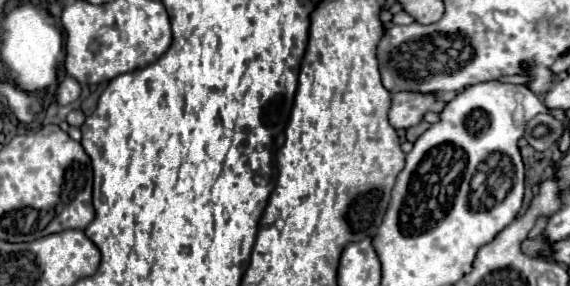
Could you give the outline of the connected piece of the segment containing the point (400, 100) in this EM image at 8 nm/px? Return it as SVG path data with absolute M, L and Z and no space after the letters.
M396 92L392 94L392 108L390 108L390 124L396 130L406 130L424 120L426 112L440 114L448 102L438 100L436 94L422 94L422 92Z

